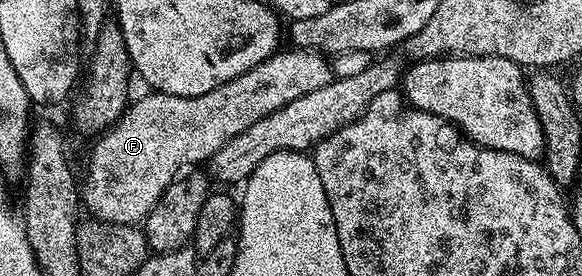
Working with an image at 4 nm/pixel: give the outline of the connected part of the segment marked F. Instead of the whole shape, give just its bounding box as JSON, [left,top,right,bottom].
[79,48,334,225]

